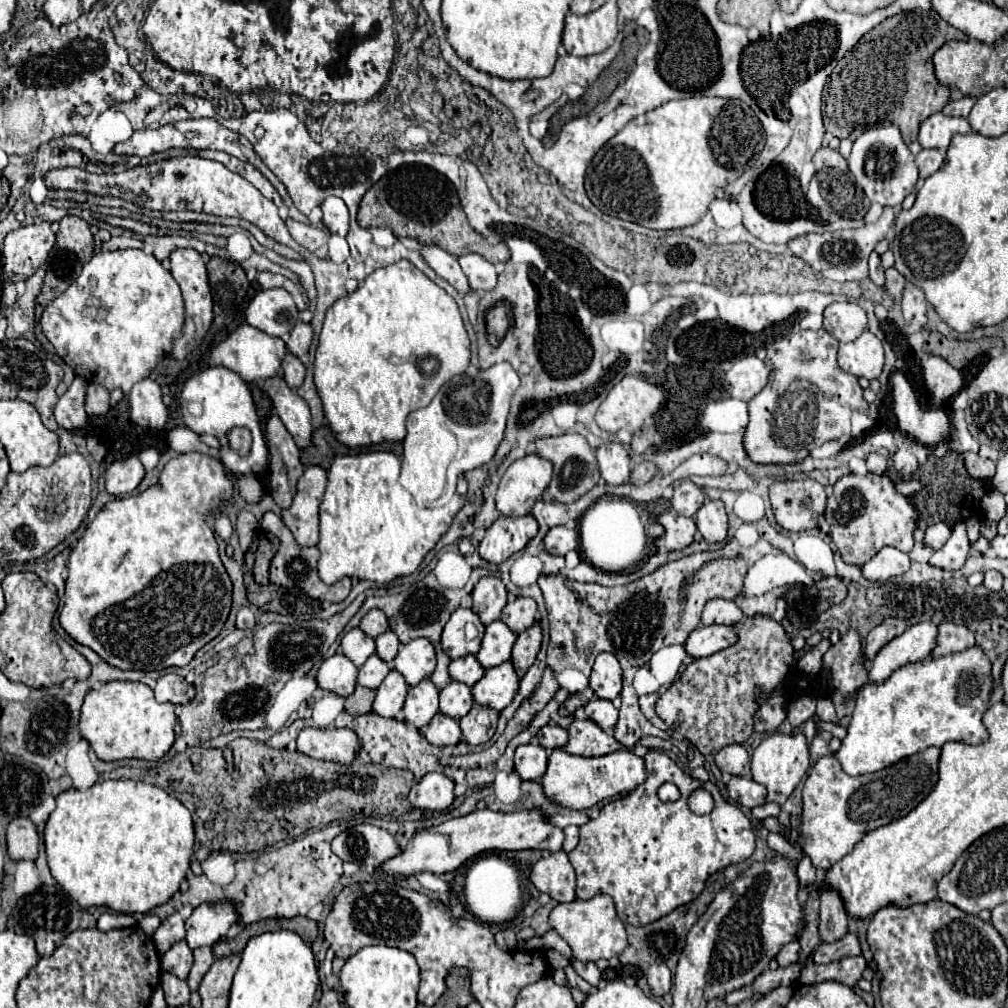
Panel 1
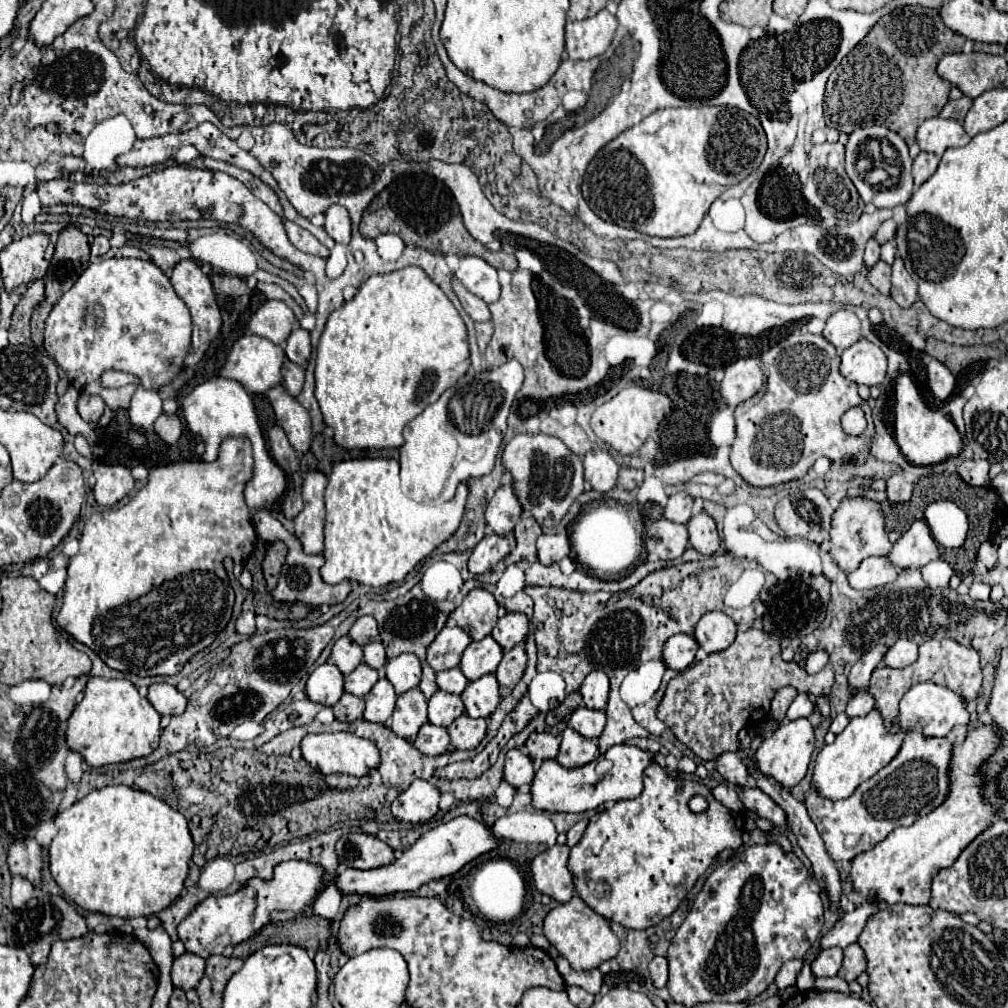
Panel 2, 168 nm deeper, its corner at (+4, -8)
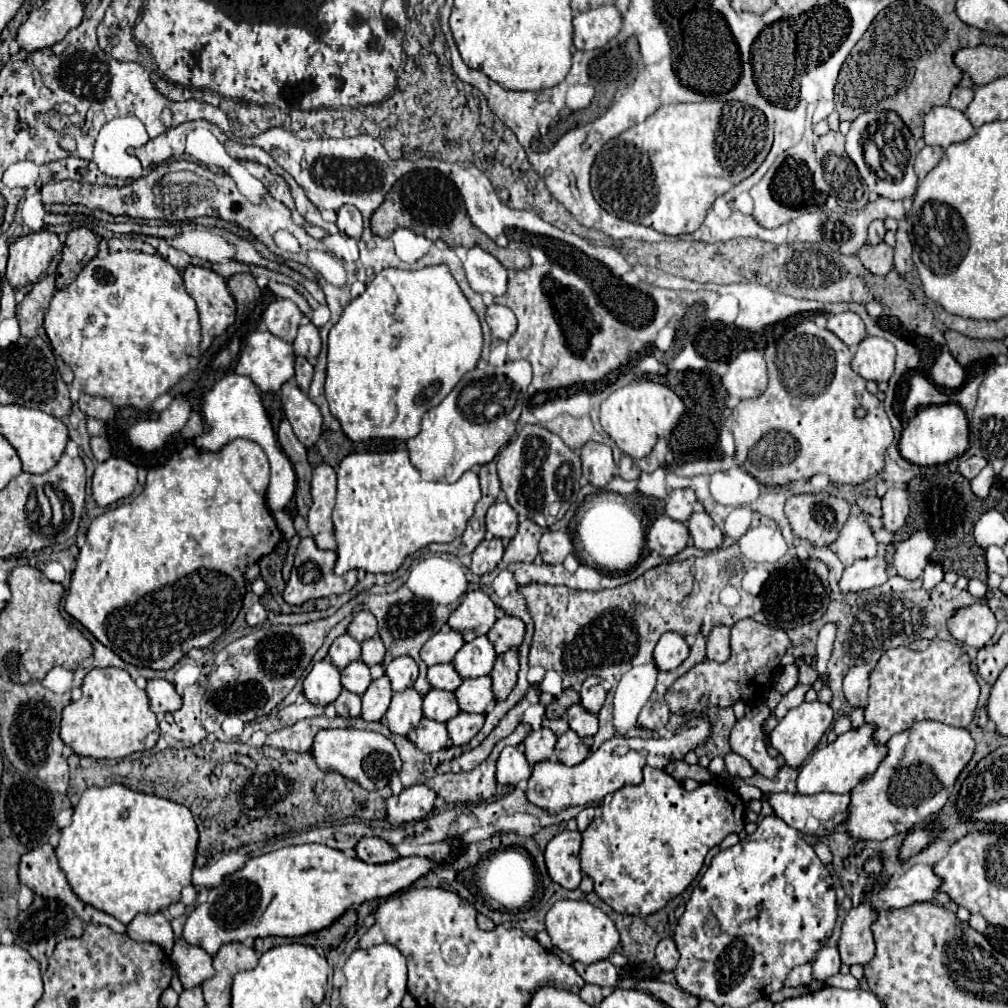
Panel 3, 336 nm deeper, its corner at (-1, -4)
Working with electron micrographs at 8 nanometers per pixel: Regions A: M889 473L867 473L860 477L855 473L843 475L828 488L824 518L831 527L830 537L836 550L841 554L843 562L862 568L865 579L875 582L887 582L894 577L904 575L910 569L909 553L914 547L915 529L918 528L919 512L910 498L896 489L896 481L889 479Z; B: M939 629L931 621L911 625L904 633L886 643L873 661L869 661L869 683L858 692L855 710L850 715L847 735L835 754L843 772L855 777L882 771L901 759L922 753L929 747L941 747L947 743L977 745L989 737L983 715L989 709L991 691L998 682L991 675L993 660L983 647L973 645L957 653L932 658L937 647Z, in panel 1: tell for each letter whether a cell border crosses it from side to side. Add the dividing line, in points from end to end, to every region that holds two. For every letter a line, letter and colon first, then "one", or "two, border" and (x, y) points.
A: two, border (906, 554), (893, 546), (883, 546), (861, 567)
B: two, border (931, 658), (928, 657), (916, 662), (903, 664), (884, 680), (870, 682)

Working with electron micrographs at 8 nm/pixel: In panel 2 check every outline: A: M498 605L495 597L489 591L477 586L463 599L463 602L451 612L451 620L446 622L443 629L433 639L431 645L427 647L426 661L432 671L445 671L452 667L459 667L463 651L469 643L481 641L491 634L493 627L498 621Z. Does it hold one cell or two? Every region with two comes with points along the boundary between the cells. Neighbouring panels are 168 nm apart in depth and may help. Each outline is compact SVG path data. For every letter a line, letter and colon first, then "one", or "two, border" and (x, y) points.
A: two, border (450, 620), (462, 628), (472, 641)

